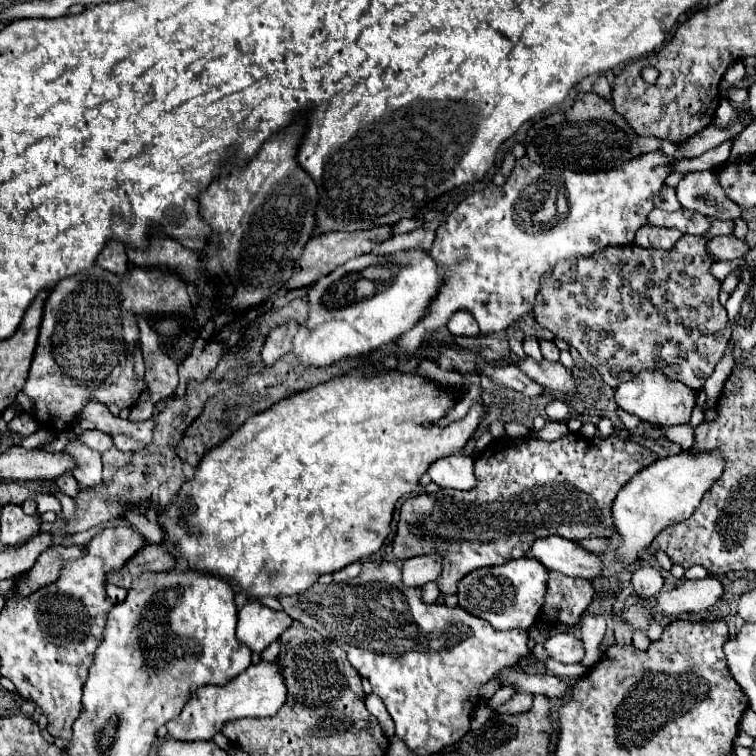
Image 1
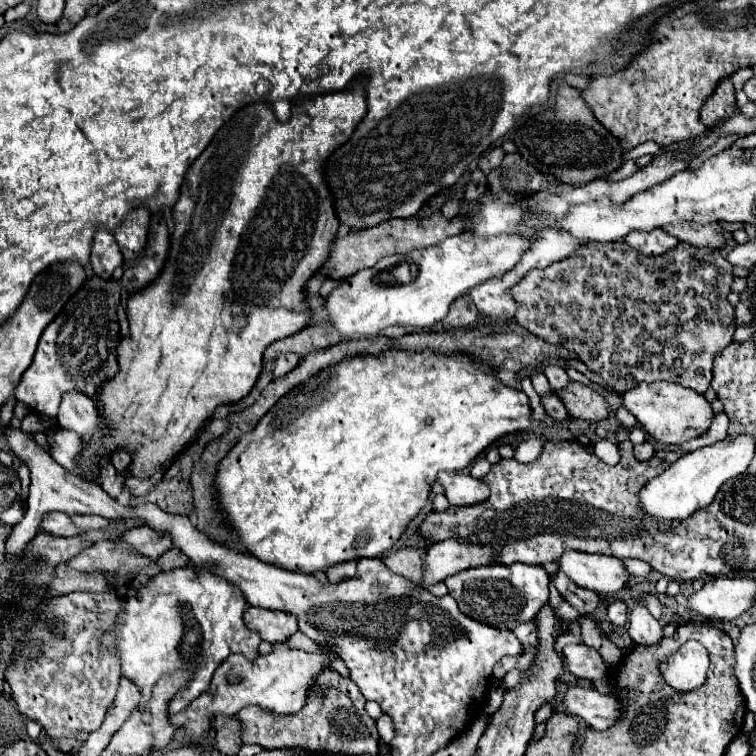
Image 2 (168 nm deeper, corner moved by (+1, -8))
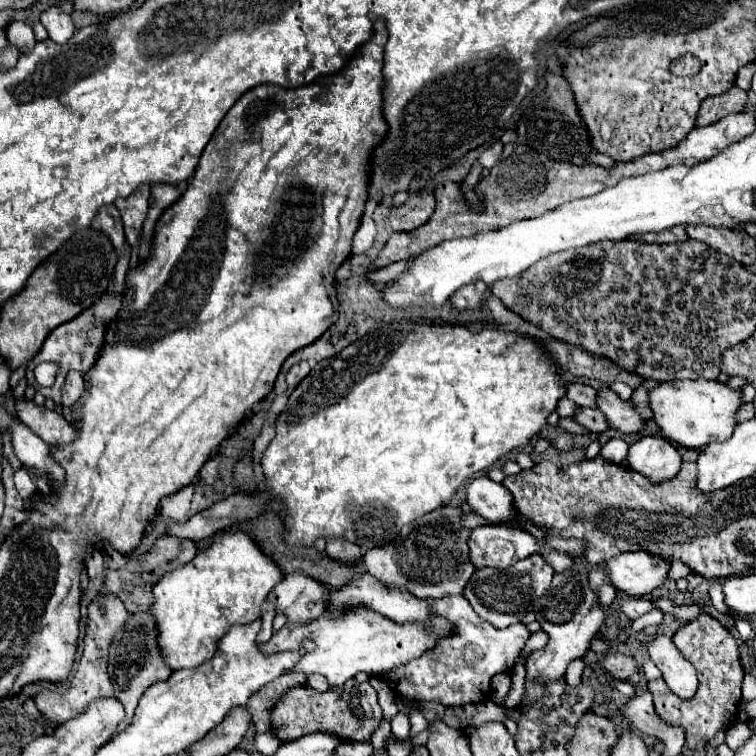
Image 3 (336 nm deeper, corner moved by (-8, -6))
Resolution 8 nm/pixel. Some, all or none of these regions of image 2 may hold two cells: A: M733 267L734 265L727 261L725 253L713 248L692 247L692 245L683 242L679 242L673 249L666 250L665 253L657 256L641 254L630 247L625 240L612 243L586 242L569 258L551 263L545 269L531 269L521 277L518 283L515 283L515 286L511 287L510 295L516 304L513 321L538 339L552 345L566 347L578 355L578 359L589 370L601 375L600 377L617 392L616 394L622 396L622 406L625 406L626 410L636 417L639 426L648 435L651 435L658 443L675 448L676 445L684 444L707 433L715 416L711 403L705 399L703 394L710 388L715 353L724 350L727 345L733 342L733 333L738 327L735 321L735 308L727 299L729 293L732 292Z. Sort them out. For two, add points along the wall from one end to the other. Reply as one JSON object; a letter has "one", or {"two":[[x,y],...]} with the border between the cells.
{"A":{"two":[[702,394],[689,386],[666,380],[658,380],[652,382],[641,381],[621,395]]}}

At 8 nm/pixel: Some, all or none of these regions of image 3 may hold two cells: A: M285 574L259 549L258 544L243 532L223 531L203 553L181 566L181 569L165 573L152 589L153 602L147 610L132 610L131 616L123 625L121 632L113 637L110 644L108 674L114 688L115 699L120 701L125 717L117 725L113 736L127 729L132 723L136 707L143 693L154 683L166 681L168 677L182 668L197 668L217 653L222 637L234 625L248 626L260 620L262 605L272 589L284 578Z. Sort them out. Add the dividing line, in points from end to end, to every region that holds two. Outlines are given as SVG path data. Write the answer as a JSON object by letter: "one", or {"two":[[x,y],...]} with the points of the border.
{"A":{"two":[[148,609],[156,627],[155,641],[160,656],[172,672]]}}

